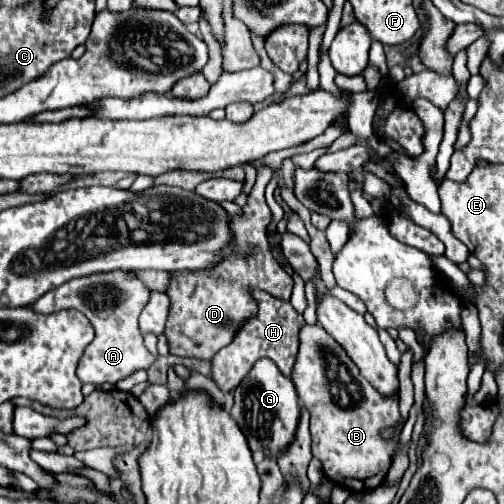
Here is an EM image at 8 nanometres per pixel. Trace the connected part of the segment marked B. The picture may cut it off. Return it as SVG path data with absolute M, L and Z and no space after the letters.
M305 324L299 330L299 352L291 380L297 388L301 406L311 412L313 456L321 460L325 478L351 492L365 492L381 486L391 468L391 454L397 446L397 438L387 444L379 438L379 430L399 422L399 398L381 396L379 390L359 374L345 348L319 324Z

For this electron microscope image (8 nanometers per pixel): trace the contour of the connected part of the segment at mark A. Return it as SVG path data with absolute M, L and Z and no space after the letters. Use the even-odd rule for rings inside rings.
M109 272L109 274L91 274L89 278L73 278L73 282L65 282L57 290L49 290L49 294L41 296L29 308L37 314L53 314L63 308L73 308L83 312L91 324L95 326L95 340L85 348L79 364L77 378L83 384L103 384L125 378L127 374L149 368L155 362L155 356L145 348L143 334L139 330L139 314L147 302L149 288L137 278L133 272Z

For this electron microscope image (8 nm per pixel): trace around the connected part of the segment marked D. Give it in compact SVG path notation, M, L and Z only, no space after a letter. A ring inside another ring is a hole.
M261 166L257 170L257 182L247 198L247 204L241 208L241 214L229 214L229 230L233 240L227 250L245 252L245 256L223 254L223 258L211 268L173 272L167 286L169 316L165 326L171 354L209 360L213 354L217 354L217 350L231 344L239 328L257 314L257 302L251 290L265 290L276 298L290 300L293 278L275 260L267 240L267 224L271 220L271 212L265 204L265 186L269 184L271 176L273 168Z

